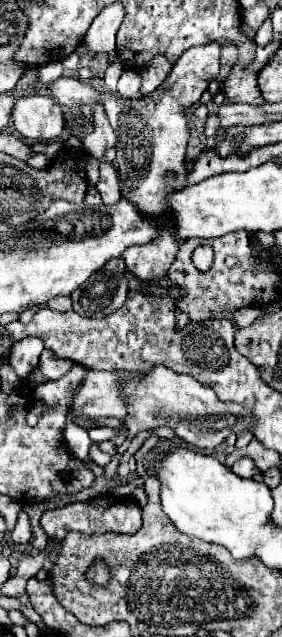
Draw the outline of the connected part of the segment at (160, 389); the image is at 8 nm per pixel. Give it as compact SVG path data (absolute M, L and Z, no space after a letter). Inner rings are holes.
M154 365L140 373L140 379L124 379L120 385L122 397L128 407L124 423L128 427L128 443L138 431L148 431L156 427L170 427L186 443L203 449L214 449L230 435L230 431L240 433L252 425L252 413L236 403L222 403L212 389L200 385L194 377L176 373L164 365ZM200 441L200 443L198 443Z

